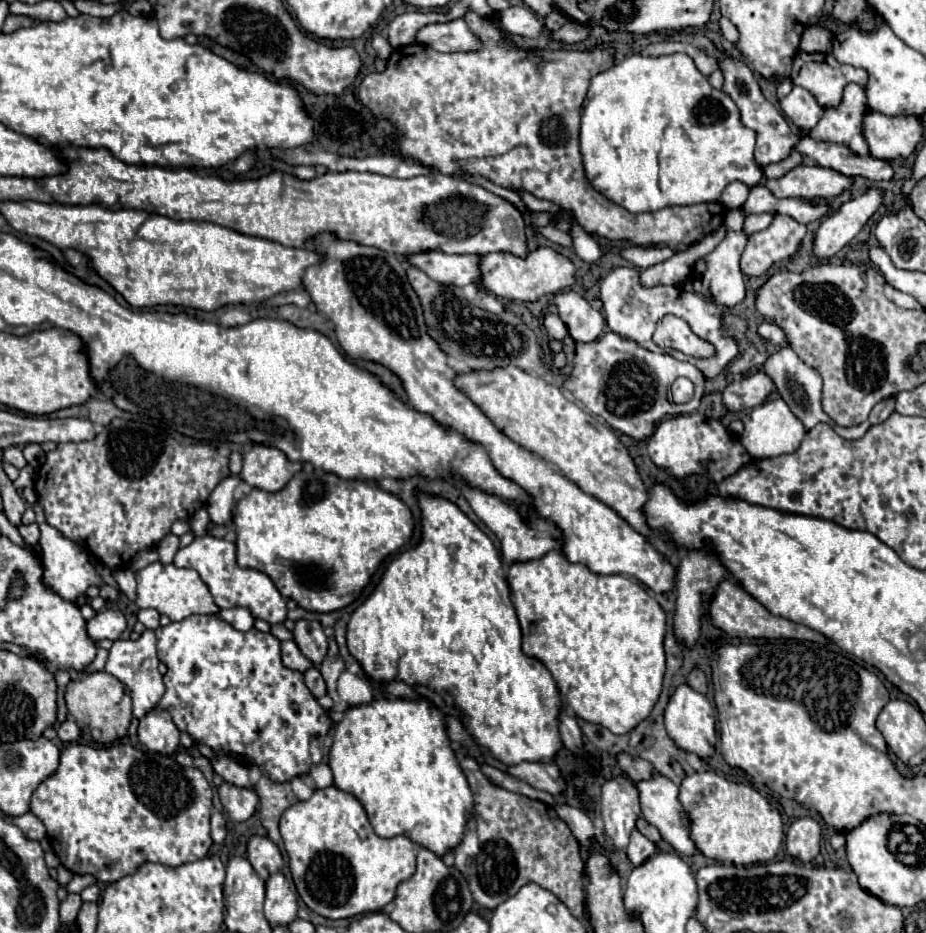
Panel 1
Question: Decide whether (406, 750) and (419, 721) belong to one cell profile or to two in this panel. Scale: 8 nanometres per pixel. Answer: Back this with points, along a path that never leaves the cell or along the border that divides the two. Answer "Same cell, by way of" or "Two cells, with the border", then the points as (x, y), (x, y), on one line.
Same cell, by way of (415, 736)

